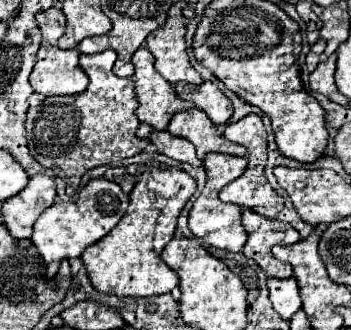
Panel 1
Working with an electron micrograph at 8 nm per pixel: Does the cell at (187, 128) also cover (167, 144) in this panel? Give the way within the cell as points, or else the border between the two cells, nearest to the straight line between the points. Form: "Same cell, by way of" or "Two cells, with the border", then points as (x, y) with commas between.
Two cells, with the border (166, 130), (171, 135), (175, 135), (175, 137), (182, 137), (193, 143), (197, 157), (202, 160)

